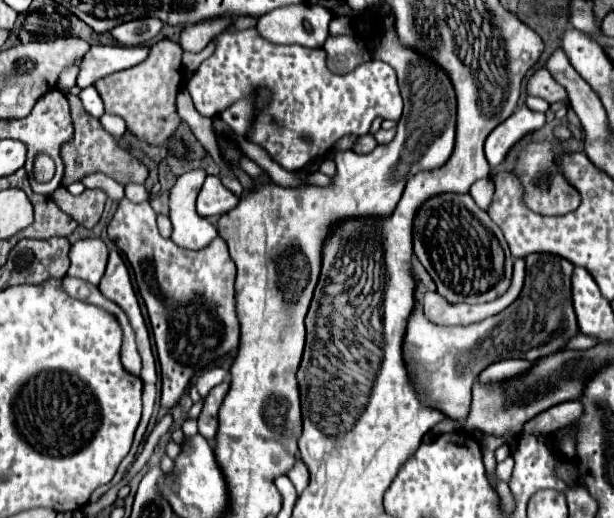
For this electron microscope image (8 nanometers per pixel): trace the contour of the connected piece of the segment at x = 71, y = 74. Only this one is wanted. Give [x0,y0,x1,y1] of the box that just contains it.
[58,61,80,91]

